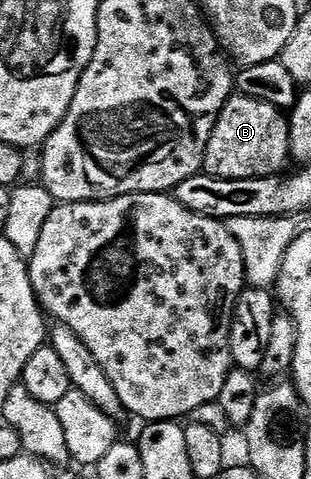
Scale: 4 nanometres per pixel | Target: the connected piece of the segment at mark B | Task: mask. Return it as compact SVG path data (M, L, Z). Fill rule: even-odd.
M241 94L229 98L214 124L214 132L210 132L210 140L204 153L203 173L222 180L270 178L279 175L285 169L283 166L289 165L289 162L288 119L285 111L274 108L274 104L266 104L262 100L254 100Z

